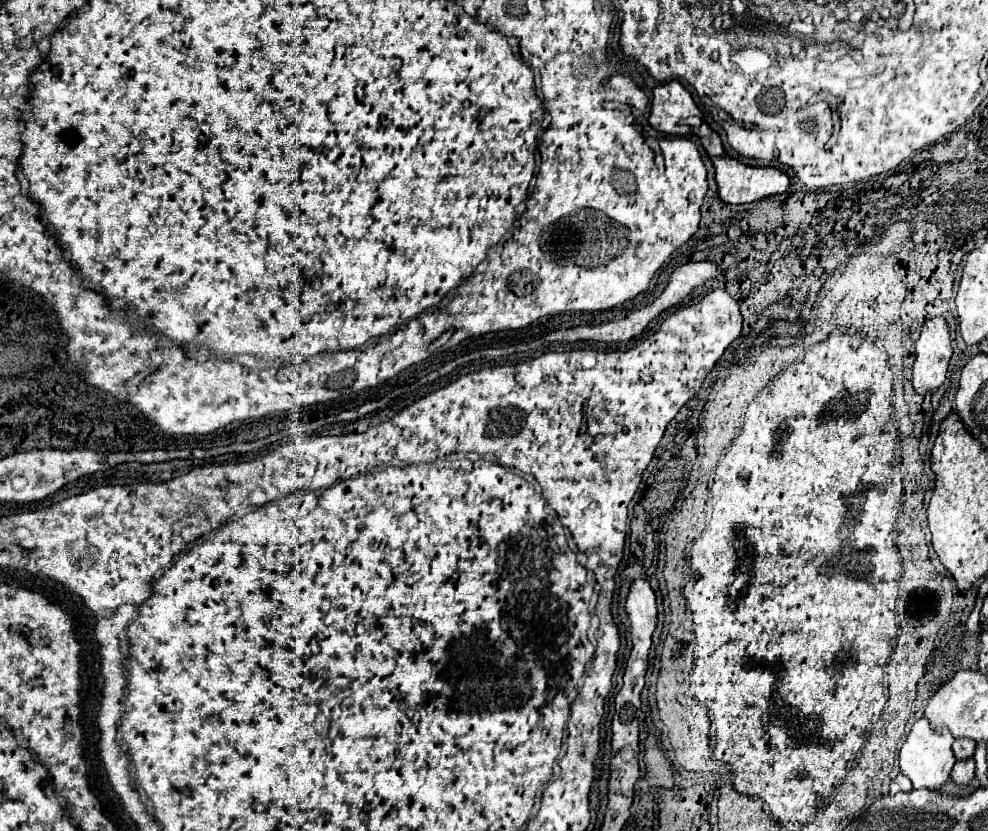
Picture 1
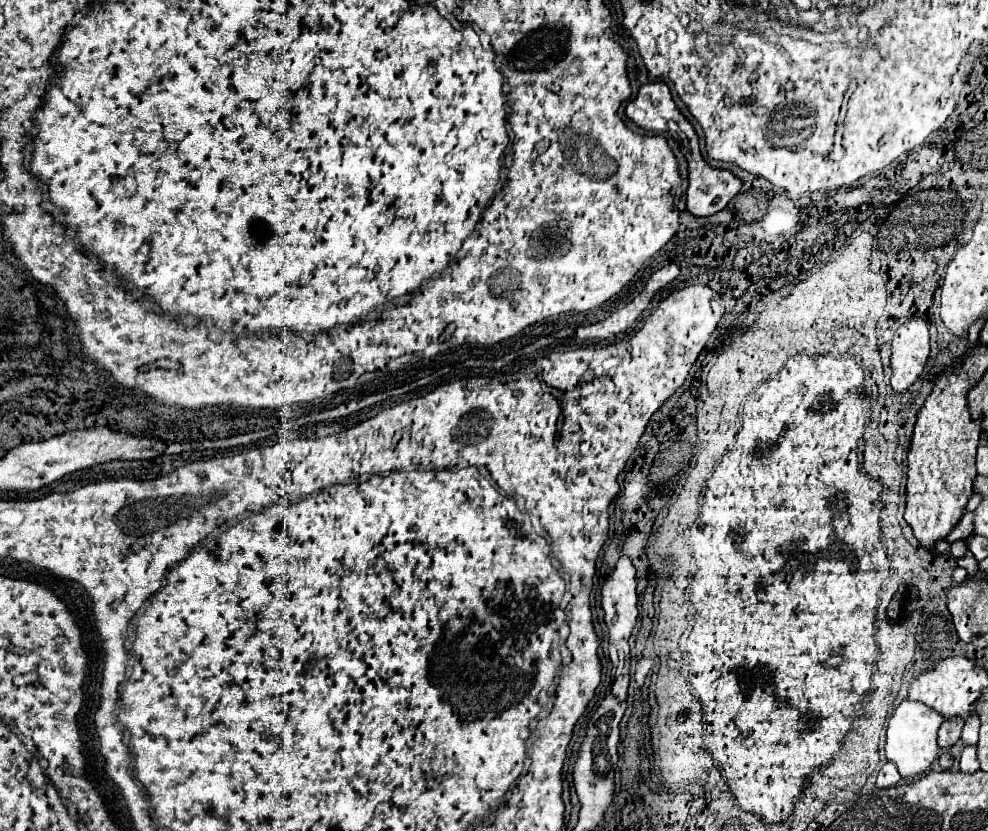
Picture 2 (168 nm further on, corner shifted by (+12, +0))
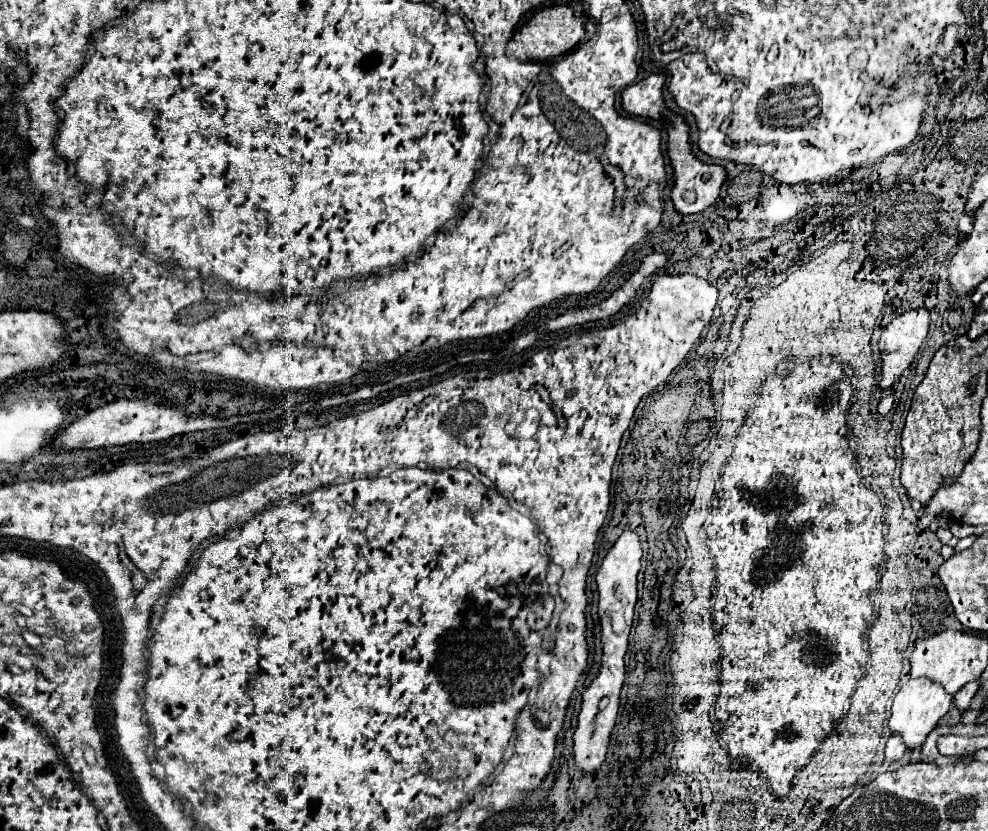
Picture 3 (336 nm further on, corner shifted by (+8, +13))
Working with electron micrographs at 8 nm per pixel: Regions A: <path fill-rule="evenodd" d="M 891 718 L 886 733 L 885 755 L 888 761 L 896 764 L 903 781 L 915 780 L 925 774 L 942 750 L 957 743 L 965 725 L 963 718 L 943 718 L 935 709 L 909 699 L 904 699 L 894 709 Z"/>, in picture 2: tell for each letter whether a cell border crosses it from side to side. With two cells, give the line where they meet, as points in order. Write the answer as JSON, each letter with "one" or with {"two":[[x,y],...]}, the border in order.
{"A":{"two":[[944,718],[936,734],[937,745],[942,749]]}}

